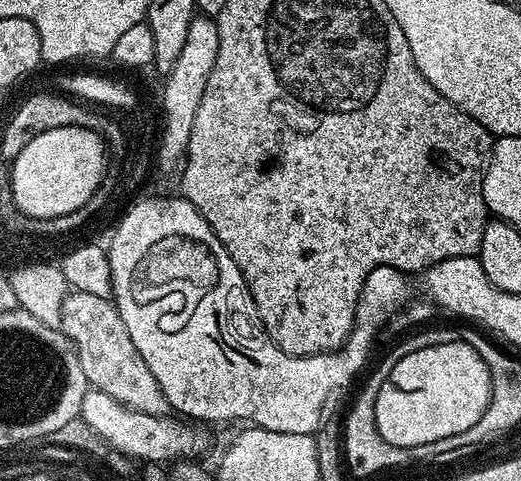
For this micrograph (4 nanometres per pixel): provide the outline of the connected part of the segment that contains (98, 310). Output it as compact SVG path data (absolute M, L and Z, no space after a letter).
M73 290L61 307L60 329L74 343L89 386L108 393L130 410L144 412L148 416L171 414L172 408L167 397L137 352L136 345L132 344L132 337L110 299Z

